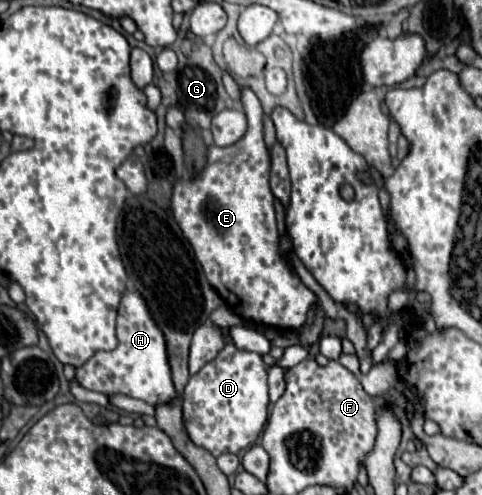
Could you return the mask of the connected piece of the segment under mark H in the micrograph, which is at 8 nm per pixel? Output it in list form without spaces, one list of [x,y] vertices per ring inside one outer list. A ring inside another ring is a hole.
[[[126,290],[126,294],[122,296],[116,320],[116,334],[118,346],[110,352],[96,352],[84,366],[76,368],[76,380],[88,390],[96,390],[106,396],[126,394],[152,406],[176,400],[178,392],[172,382],[166,338],[162,336],[158,324],[154,324],[150,308],[146,300],[142,300],[140,292]]]

